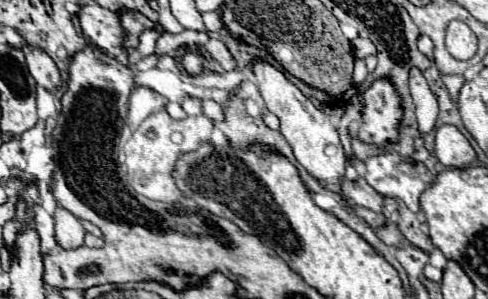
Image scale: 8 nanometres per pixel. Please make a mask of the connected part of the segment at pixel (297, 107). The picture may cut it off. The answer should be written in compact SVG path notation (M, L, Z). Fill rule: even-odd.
M254 57L252 59L252 73L256 79L258 91L266 101L266 107L280 119L280 131L288 139L296 159L324 187L328 187L330 191L340 191L340 179L344 177L346 155L344 155L342 143L338 139L338 131L336 131L334 121L328 119L322 111L318 111L318 107L296 85L292 85L282 71L278 71L268 61Z

